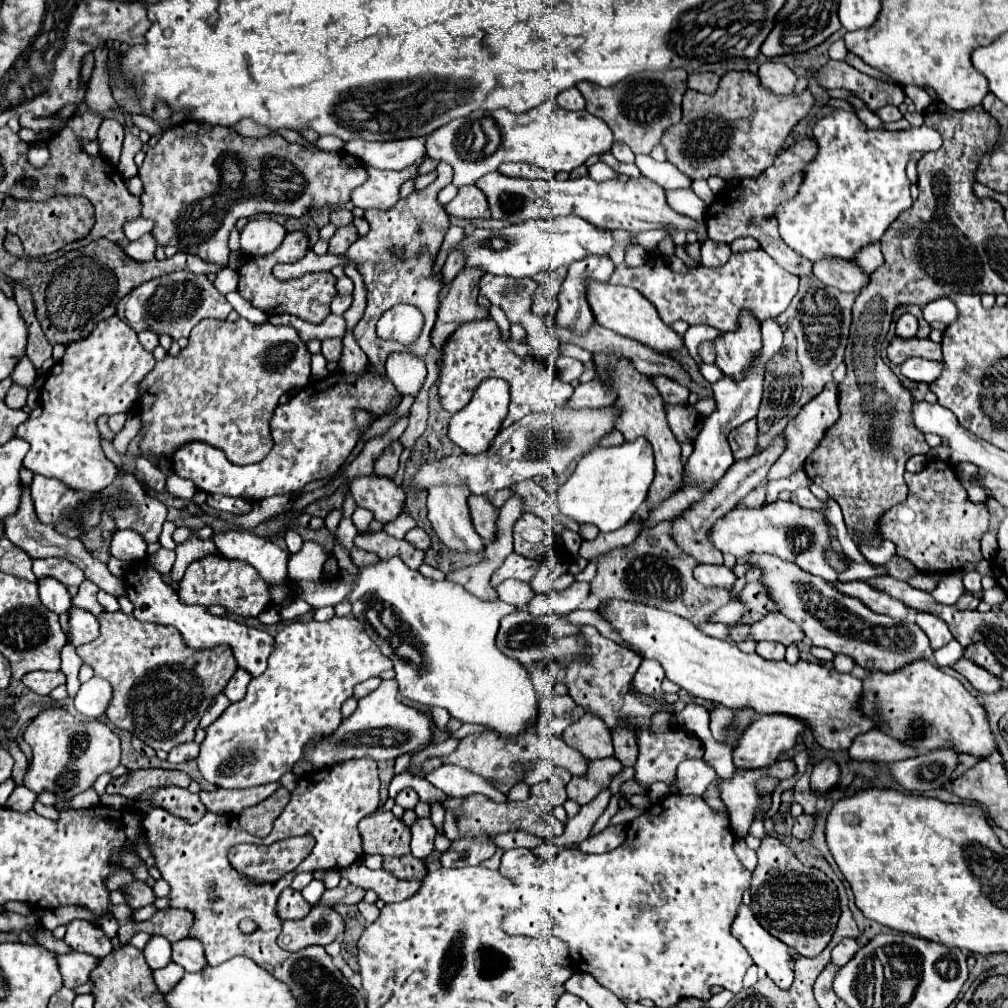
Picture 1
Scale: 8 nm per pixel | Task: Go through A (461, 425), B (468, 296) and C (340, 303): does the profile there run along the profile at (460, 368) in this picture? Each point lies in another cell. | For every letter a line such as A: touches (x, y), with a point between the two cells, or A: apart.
A: touches (476, 388)
B: touches (456, 330)
C: apart

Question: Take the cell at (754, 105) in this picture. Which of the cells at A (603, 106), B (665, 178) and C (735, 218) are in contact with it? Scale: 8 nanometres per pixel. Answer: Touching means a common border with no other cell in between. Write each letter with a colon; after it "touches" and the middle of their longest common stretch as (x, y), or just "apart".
A: touches (679, 120)
B: touches (678, 169)
C: touches (762, 171)

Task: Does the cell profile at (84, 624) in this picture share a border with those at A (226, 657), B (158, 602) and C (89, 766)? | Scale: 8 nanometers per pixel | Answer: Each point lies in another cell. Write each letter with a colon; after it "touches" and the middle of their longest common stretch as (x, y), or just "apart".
A: touches (96, 637)
B: apart
C: apart

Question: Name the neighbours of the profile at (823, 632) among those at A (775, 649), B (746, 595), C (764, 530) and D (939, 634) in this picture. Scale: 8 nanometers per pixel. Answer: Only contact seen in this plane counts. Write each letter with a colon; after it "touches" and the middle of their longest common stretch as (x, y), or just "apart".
A: apart
B: touches (768, 593)
C: touches (789, 561)
D: touches (923, 633)

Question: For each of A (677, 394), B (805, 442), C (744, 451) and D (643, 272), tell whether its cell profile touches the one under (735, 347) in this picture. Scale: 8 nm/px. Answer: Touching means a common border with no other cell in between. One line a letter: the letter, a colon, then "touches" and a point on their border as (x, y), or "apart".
A: apart
B: apart
C: apart
D: touches (738, 320)

